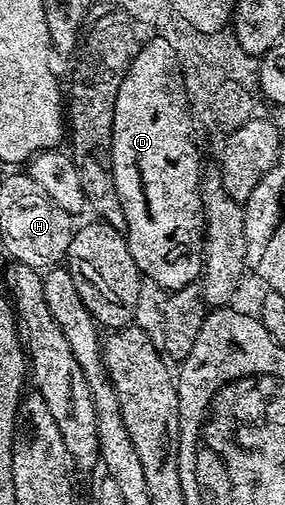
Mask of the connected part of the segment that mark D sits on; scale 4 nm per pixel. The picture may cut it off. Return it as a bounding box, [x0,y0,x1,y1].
[109,36,206,290]

